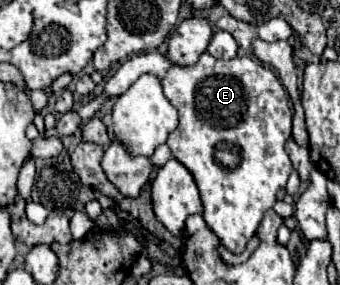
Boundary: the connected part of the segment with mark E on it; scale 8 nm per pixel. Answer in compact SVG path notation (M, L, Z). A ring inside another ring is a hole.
M204 52L194 66L172 66L162 80L162 90L180 116L178 128L168 136L166 144L174 158L194 176L204 206L202 216L206 226L218 236L224 248L240 254L244 252L248 240L256 234L264 212L274 206L278 188L286 186L290 172L294 170L288 154L284 152L284 144L292 130L290 96L278 76L254 58L236 56L232 60L222 60L210 56L208 52Z

